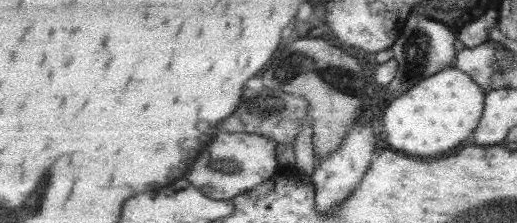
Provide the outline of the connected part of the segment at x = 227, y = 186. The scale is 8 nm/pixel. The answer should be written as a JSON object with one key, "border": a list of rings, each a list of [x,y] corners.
{"border":[[[221,131],[221,133],[216,133],[208,145],[209,147],[206,147],[201,157],[197,159],[197,163],[192,164],[185,179],[211,199],[237,198],[276,177],[281,166],[278,162],[279,143],[263,135]]]}

